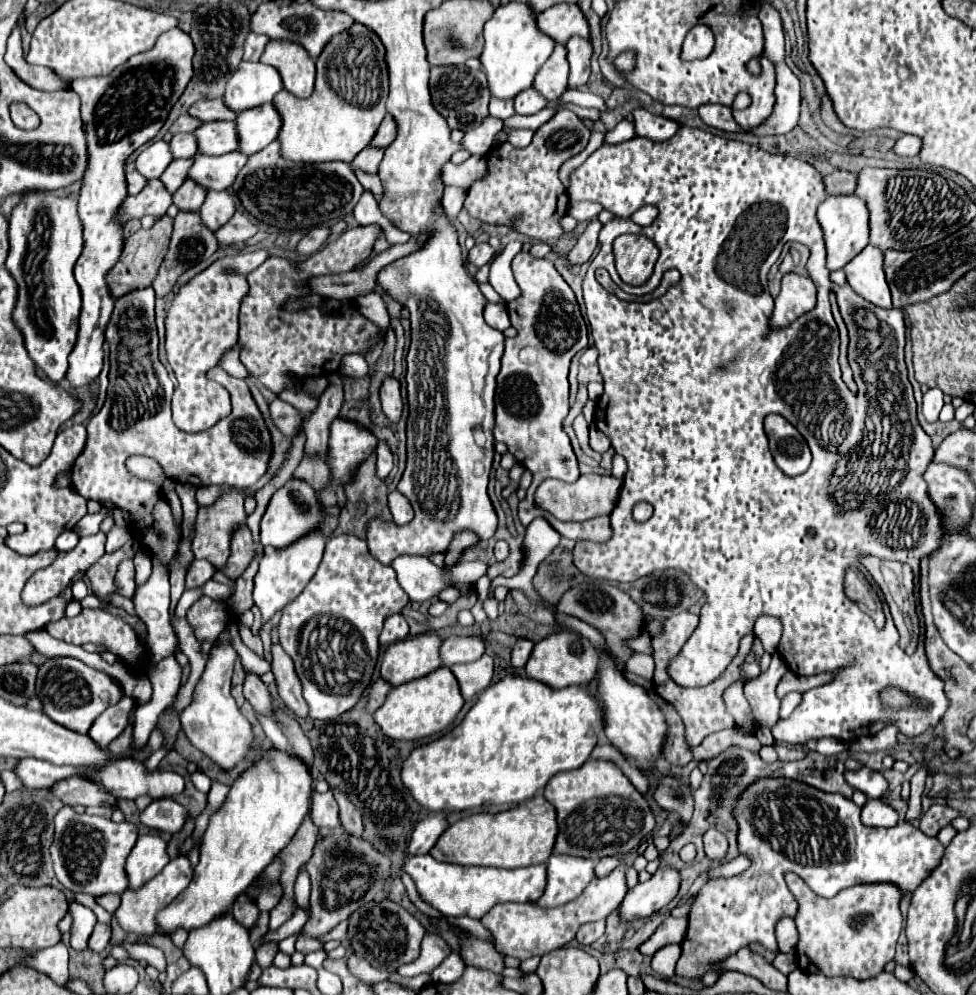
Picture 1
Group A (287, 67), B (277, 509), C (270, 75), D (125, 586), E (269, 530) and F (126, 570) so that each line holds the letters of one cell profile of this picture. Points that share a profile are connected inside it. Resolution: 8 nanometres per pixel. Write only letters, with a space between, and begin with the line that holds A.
A
B E
C
D F

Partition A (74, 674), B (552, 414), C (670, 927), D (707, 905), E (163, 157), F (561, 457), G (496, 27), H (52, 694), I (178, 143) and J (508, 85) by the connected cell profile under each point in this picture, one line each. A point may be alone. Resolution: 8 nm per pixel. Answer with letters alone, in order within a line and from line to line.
A H
B F
C
D
E
G J
I

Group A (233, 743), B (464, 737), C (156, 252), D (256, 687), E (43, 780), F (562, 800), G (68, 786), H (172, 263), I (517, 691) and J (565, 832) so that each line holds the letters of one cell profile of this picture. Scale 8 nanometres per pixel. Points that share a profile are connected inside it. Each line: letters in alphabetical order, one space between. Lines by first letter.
A
B I
C
D
E
F J
G
H

